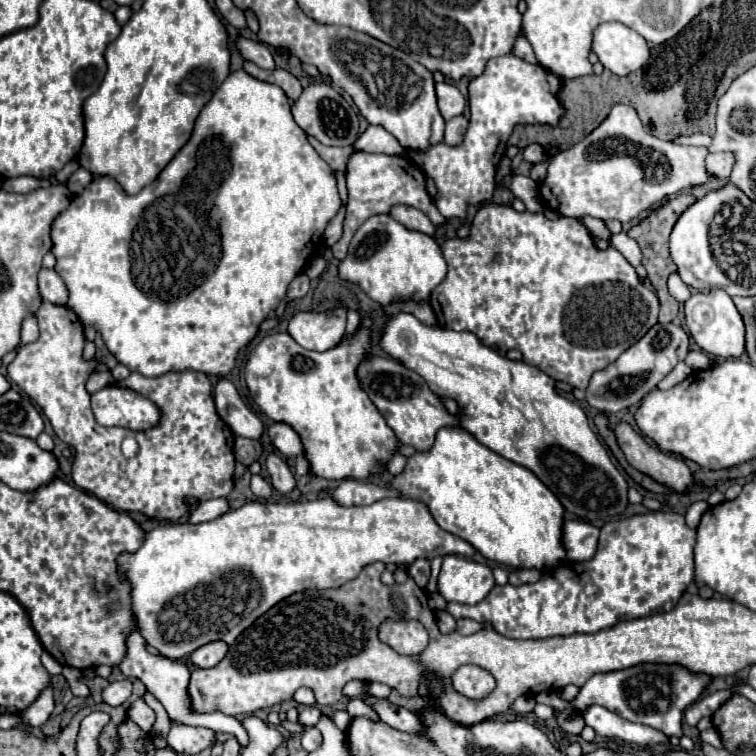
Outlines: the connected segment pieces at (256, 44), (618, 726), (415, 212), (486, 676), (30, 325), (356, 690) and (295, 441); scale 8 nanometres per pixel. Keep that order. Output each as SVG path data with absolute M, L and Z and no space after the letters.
M238 37L236 39L236 49L240 51L240 55L252 63L256 63L262 69L274 69L274 57L270 53L270 49L260 43L260 41L252 41L248 37Z
M590 705L582 713L586 725L590 725L598 735L610 737L610 739L620 739L624 743L632 745L656 745L656 743L668 743L668 737L662 735L660 731L654 731L652 727L630 723L622 719L620 715L606 711L600 705Z
M394 205L390 209L390 215L400 221L402 225L406 225L408 229L414 229L414 231L422 231L426 235L434 235L436 227L432 225L432 221L426 217L426 213L422 213L420 209L416 207L406 207L406 205Z
M464 665L452 675L452 687L468 699L484 699L496 689L496 679L478 665Z
M26 317L26 321L22 323L22 345L32 343L38 339L38 325L36 325L36 317Z
M350 681L346 683L344 687L344 695L350 699L350 697L364 697L368 691L368 683L362 683L362 681Z
M274 422L268 429L274 448L285 457L298 457L304 451L299 435L282 422Z

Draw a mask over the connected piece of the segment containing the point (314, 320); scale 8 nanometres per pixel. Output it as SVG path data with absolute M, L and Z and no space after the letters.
M338 305L328 313L300 311L290 319L288 333L306 349L326 351L334 347L346 329L346 307Z

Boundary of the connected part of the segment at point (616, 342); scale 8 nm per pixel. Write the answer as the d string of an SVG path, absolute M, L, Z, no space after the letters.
M482 203L472 221L470 237L446 239L440 247L448 263L448 275L430 297L438 325L450 331L470 331L482 345L498 353L518 347L524 363L572 387L586 389L594 371L618 359L626 347L632 347L658 323L656 293L642 285L620 251L614 247L598 249L590 231L576 217L548 219L544 213L518 213L510 205Z

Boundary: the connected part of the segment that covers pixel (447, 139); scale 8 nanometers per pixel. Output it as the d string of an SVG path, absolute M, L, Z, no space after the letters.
M458 115L458 119L450 119L446 123L446 135L444 135L444 143L450 147L456 147L464 141L468 129L468 119L464 115Z

